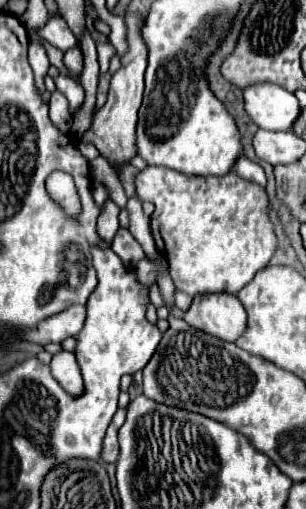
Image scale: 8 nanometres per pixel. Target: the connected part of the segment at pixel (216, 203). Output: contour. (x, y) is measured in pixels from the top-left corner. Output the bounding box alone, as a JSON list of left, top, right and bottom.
[135,167,275,299]

